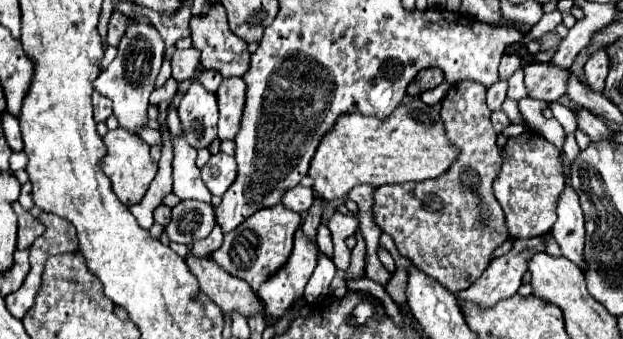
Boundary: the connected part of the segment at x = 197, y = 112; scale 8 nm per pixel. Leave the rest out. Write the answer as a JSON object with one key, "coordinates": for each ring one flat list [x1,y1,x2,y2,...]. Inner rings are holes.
{"coordinates":[[200,64,191,77,191,86,179,106,185,138,195,148,207,148,217,138,217,98,215,94,207,92,198,80,203,69]]}

